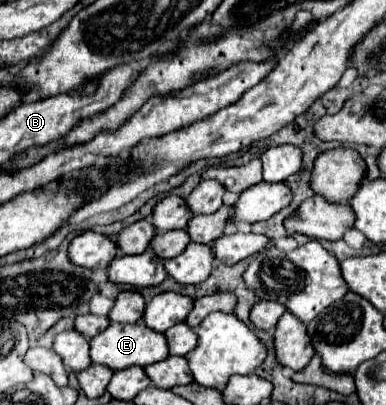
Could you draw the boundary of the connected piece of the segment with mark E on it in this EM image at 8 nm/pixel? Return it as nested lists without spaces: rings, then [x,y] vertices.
[[[142,322],[136,324],[110,324],[104,332],[90,340],[92,364],[104,364],[110,370],[124,370],[130,366],[148,366],[168,358],[168,348],[164,346],[164,334],[148,330]]]

